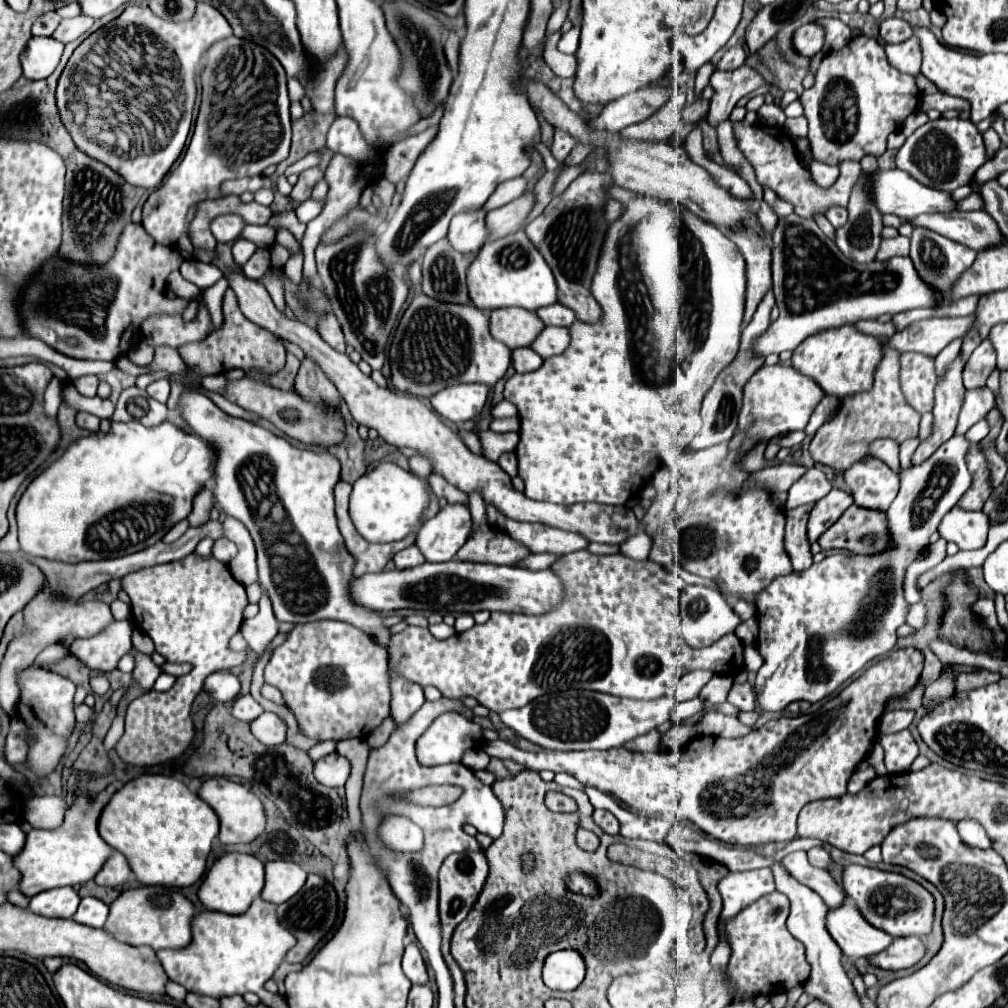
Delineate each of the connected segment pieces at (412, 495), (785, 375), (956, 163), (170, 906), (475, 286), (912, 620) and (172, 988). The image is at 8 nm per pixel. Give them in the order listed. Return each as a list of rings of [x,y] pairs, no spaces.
[[[381,461],[375,469],[367,471],[353,483],[349,499],[349,515],[361,537],[371,543],[391,543],[417,531],[417,523],[427,505],[427,487],[411,471],[401,469],[395,463]]]
[[[777,363],[773,367],[763,365],[745,385],[743,409],[739,415],[739,431],[749,431],[753,437],[779,437],[789,431],[805,429],[813,409],[825,397],[815,379],[795,371],[791,365]]]
[[[937,119],[919,127],[911,137],[907,137],[905,145],[897,151],[895,165],[907,171],[919,183],[939,189],[939,191],[955,191],[957,187],[969,185],[975,177],[977,169],[987,161],[983,135],[977,131],[975,123],[967,119]]]
[[[137,887],[123,891],[111,905],[109,905],[109,917],[103,929],[115,937],[117,941],[123,941],[127,945],[149,945],[155,951],[159,949],[179,949],[185,947],[191,939],[191,919],[195,915],[193,903],[185,899],[179,891],[167,889],[167,887]]]
[[[523,231],[487,243],[467,269],[467,287],[471,303],[483,311],[501,307],[523,307],[535,311],[539,307],[557,303],[555,277]]]
[[[915,603],[907,615],[907,625],[925,627],[925,623],[927,623],[927,609],[923,603]]]
[[[169,980],[166,985],[166,994],[178,1002],[183,1002],[187,991],[183,986]]]

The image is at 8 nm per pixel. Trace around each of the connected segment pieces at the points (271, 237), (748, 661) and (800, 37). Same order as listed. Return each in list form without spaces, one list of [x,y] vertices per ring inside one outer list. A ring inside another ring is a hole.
[[[251,225],[243,229],[243,239],[253,241],[257,247],[271,247],[275,243],[275,231],[268,225]]]
[[[753,645],[745,647],[745,669],[755,673],[761,667],[761,657],[757,655],[757,649]]]
[[[819,23],[799,27],[793,37],[795,49],[805,57],[813,57],[817,51],[821,51],[823,43],[825,43],[825,29]]]

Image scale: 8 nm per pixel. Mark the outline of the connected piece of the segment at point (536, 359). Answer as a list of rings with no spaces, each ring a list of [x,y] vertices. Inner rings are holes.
[[[523,347],[523,349],[513,349],[511,351],[511,361],[513,361],[513,367],[517,373],[529,373],[529,371],[535,371],[543,359],[531,349],[531,347]]]

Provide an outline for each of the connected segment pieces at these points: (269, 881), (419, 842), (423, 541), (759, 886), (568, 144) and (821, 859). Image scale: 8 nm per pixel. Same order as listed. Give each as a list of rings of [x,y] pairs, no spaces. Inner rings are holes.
[[[269,861],[265,863],[265,887],[261,899],[281,905],[305,885],[305,879],[307,873],[293,861]]]
[[[385,815],[379,823],[377,835],[379,841],[395,853],[421,851],[423,847],[423,831],[403,815]]]
[[[447,503],[441,511],[421,525],[415,545],[427,561],[451,561],[471,533],[469,505]]]
[[[769,869],[727,873],[719,881],[717,889],[723,897],[721,919],[731,919],[731,915],[739,913],[743,907],[747,907],[747,903],[771,893],[771,875]]]
[[[555,129],[555,143],[553,143],[553,147],[551,147],[553,157],[555,157],[557,161],[563,161],[563,159],[571,153],[573,147],[575,147],[575,141],[573,141],[565,131]]]
[[[813,847],[813,849],[809,849],[809,861],[811,861],[815,867],[827,869],[829,863],[831,863],[831,857],[829,857],[829,853],[827,853],[825,847]]]

